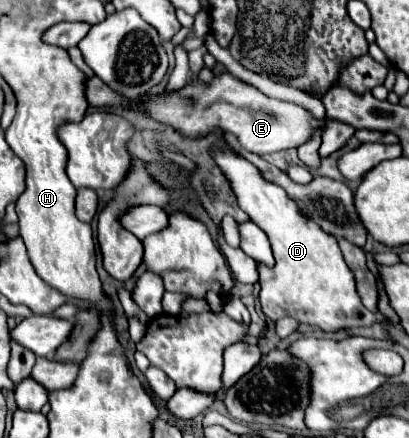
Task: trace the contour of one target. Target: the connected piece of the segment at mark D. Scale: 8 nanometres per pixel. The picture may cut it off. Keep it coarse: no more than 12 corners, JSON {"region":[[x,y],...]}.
{"region":[[211,157],[267,233],[269,319],[323,331],[383,321],[335,237],[247,159]]}

